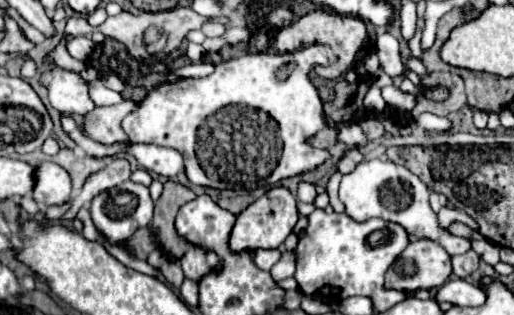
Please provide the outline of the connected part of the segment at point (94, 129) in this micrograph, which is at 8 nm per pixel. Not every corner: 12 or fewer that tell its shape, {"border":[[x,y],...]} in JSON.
{"border":[[138,103],[96,107],[84,133],[102,145],[130,143],[120,123]]}

